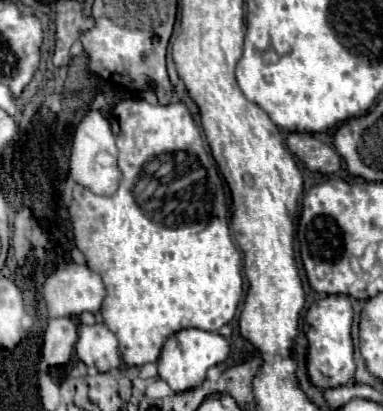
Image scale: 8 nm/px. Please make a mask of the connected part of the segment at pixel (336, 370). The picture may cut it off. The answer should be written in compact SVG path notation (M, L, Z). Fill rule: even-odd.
M330 294L314 302L304 318L304 334L310 344L308 352L308 376L318 388L336 388L346 384L356 370L354 348L352 348L352 302L346 294Z

